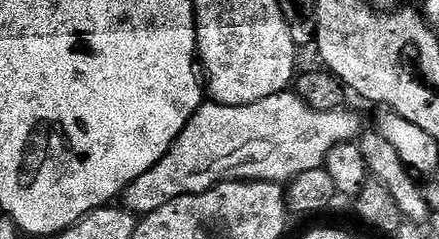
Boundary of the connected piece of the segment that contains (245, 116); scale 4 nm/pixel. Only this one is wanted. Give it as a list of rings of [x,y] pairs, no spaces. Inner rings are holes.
[[[290,89],[239,107],[203,102],[169,153],[126,188],[125,210],[138,217],[151,215],[181,195],[213,191],[225,184],[225,179],[282,181],[278,179],[289,180],[309,170],[325,168],[327,157],[337,147],[353,144],[364,131],[352,112],[342,110],[317,111]]]

